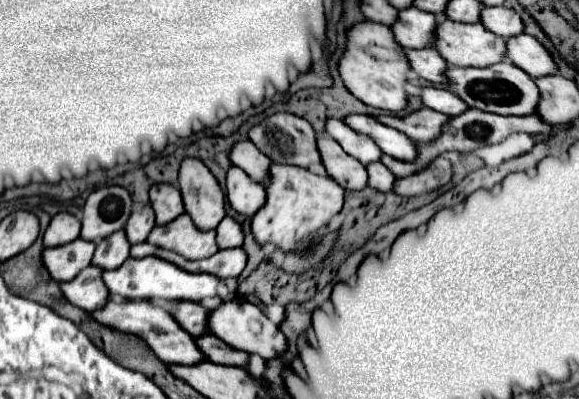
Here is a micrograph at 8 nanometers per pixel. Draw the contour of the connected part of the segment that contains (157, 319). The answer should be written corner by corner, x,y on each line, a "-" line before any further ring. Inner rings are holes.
125,301
125,303
107,303
107,307
101,307
99,311
91,311
91,315
95,315
97,323
103,323
107,327
115,327
115,331
123,331
129,335
139,335
147,347
151,347
151,351
155,353
157,359
161,359
163,363
177,363
177,365
195,365
199,361
203,361
203,353
195,347
193,337
183,331
175,319
161,307
153,307
147,301

